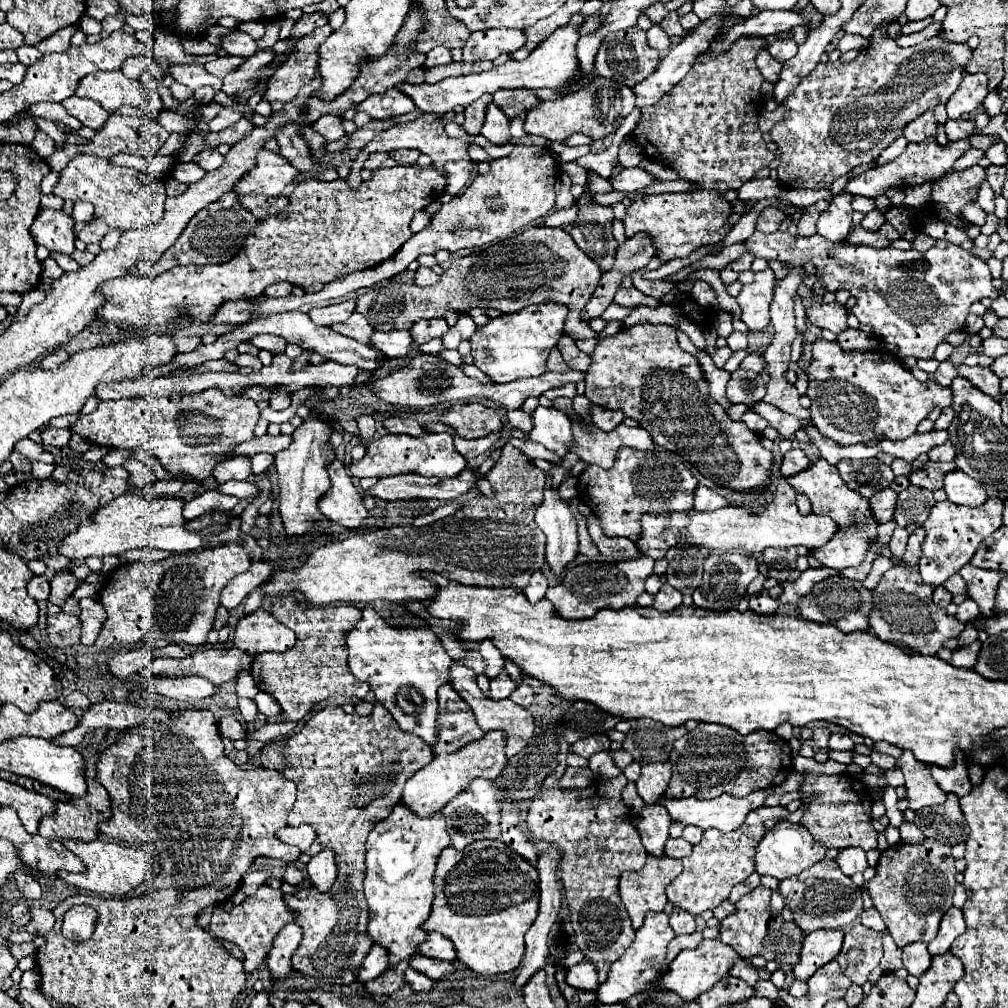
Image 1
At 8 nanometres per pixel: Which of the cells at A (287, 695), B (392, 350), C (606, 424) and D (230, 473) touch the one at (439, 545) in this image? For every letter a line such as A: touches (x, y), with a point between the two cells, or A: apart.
A: touches (333, 603)
B: apart
C: apart
D: apart

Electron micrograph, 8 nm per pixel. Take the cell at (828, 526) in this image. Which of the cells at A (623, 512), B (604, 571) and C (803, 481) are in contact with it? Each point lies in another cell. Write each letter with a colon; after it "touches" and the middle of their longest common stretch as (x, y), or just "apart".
A: touches (657, 516)
B: touches (648, 555)
C: touches (835, 533)

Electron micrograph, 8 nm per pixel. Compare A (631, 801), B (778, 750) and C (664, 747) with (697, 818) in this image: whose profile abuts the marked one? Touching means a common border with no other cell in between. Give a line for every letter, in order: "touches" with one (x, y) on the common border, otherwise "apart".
A: apart
B: touches (718, 796)
C: apart

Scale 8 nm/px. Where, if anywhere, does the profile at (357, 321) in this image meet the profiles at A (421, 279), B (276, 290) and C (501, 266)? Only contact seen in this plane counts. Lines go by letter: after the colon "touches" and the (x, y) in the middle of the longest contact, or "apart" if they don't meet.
A: apart
B: apart
C: touches (366, 320)

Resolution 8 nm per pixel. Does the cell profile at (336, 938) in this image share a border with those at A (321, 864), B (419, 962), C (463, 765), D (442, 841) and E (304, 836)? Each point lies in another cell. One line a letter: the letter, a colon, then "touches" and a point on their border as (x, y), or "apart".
A: touches (336, 872)
B: apart
C: touches (412, 776)
D: touches (365, 872)
E: touches (305, 824)

